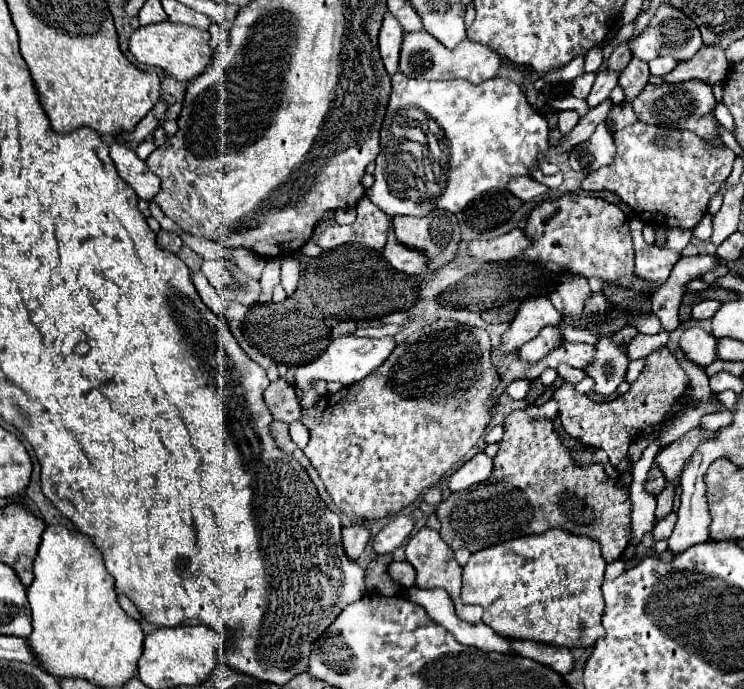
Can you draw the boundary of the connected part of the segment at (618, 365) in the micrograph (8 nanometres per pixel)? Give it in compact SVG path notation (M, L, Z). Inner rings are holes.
M599 337L597 341L597 357L587 367L587 375L595 379L595 391L601 395L613 395L617 385L623 383L627 371L625 347L615 345L611 337Z

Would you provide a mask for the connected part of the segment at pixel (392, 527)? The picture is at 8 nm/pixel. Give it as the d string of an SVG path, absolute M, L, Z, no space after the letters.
M399 515L393 517L375 537L373 537L373 551L377 555L385 555L385 553L393 553L403 541L405 537L409 537L413 531L413 519Z

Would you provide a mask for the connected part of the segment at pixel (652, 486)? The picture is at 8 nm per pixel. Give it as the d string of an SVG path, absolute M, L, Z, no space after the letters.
M651 469L649 471L649 477L647 477L647 483L645 483L645 489L651 493L651 495L659 495L665 487L665 477L659 469Z

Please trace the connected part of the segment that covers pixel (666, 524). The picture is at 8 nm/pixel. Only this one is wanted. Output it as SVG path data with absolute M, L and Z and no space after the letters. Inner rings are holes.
M671 511L665 519L661 519L661 521L657 521L657 525L655 525L655 529L653 529L653 537L659 541L659 539L669 539L669 535L671 535L671 531L673 531L673 527L675 527L675 521L677 521L677 515Z

